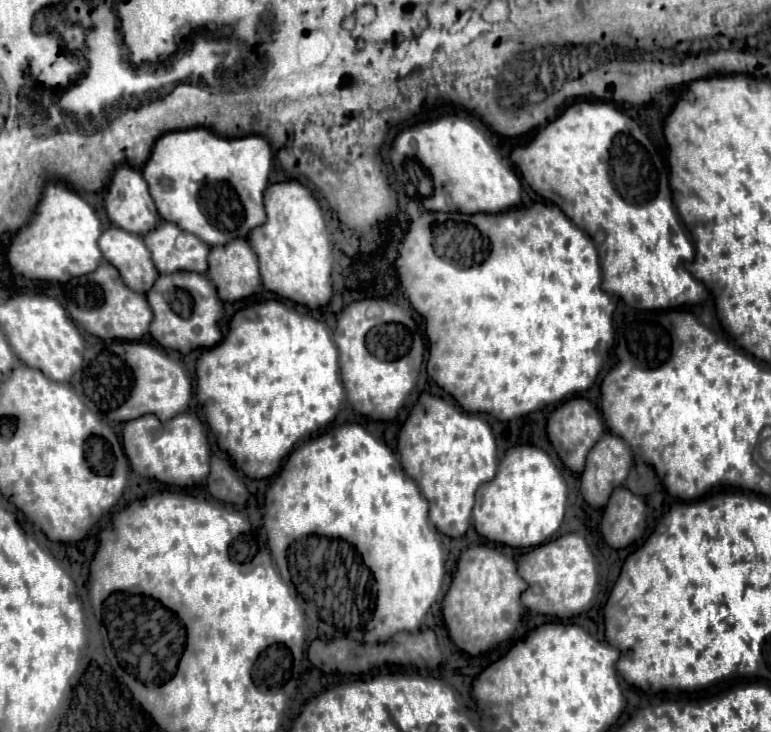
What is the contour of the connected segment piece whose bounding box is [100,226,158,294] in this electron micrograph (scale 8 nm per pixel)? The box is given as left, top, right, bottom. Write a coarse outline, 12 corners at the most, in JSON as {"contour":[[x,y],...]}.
{"contour":[[110,226],[102,256],[128,288],[146,294],[158,270],[140,236]]}

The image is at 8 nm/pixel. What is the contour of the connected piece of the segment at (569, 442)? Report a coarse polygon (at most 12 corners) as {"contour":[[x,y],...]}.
{"contour":[[570,398],[548,420],[560,460],[580,474],[604,422],[586,398]]}

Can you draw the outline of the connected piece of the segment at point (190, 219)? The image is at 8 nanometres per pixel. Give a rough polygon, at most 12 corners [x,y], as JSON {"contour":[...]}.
{"contour":[[162,134],[142,176],[162,220],[208,246],[266,222],[272,150]]}

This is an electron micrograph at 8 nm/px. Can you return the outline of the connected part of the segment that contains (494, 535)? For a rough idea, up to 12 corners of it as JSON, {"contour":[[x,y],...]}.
{"contour":[[530,444],[476,492],[474,528],[512,548],[558,532],[566,482]]}

